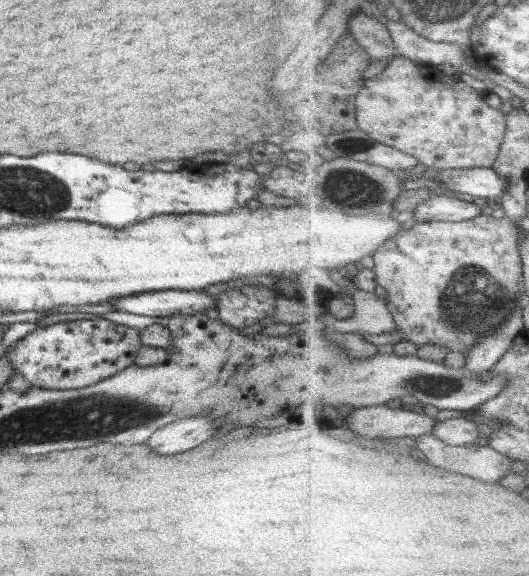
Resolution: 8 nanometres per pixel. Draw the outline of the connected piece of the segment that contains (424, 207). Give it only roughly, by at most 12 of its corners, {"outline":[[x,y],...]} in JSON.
{"outline":[[452,195],[421,202],[415,216],[425,222],[463,222],[483,207]]}

